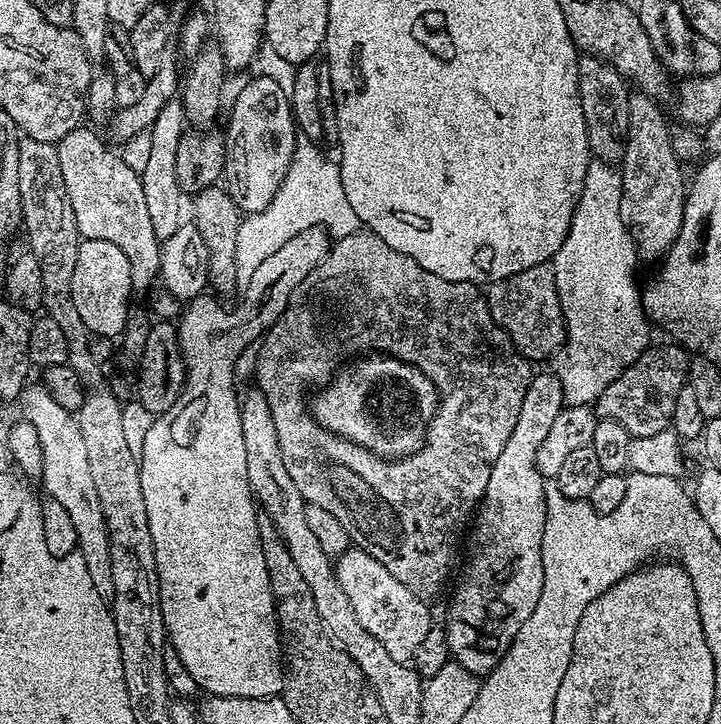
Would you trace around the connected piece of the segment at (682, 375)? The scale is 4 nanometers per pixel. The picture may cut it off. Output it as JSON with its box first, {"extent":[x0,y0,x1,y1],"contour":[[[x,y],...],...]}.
{"extent":[594,342,690,438],"contour":[[[667,342],[648,347],[634,363],[602,394],[594,405],[597,417],[614,422],[622,422],[626,430],[636,438],[649,437],[659,431],[666,431],[672,423],[674,402],[688,382],[688,365],[690,356],[685,349],[675,342]]]}

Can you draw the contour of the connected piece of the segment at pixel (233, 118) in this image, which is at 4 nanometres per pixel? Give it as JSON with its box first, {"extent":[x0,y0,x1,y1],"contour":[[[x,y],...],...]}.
{"extent":[223,75,298,214],"contour":[[[257,75],[255,79],[237,94],[236,101],[232,104],[232,113],[228,116],[228,128],[226,127],[223,179],[228,180],[226,191],[231,194],[232,201],[244,214],[261,212],[276,197],[290,170],[298,135],[289,96],[282,92],[273,79],[262,75]]]}

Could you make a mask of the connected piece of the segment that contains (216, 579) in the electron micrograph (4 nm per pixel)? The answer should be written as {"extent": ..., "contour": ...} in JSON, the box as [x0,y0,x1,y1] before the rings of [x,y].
{"extent":[139,226,330,698],"contour":[[[317,226],[310,230],[302,230],[295,238],[290,238],[286,246],[274,250],[270,258],[265,258],[262,266],[254,270],[248,287],[243,289],[244,301],[231,312],[219,304],[217,297],[212,294],[196,296],[187,301],[184,313],[178,319],[180,333],[180,352],[184,355],[186,375],[184,389],[180,392],[178,402],[170,406],[163,414],[157,415],[152,421],[149,432],[146,433],[146,442],[142,445],[142,454],[139,456],[143,501],[146,502],[147,521],[150,526],[150,535],[153,539],[154,558],[157,560],[158,586],[160,587],[161,614],[164,619],[164,628],[167,632],[167,643],[174,650],[178,650],[178,658],[186,670],[190,670],[190,678],[194,678],[197,689],[203,690],[210,696],[241,696],[242,698],[279,697],[284,690],[284,673],[286,665],[282,659],[280,646],[280,627],[276,624],[276,603],[270,586],[270,574],[266,574],[266,558],[262,558],[262,542],[258,534],[258,505],[250,490],[250,482],[246,478],[246,445],[242,439],[242,418],[240,417],[240,396],[236,392],[236,359],[248,348],[248,343],[259,341],[264,333],[280,321],[280,316],[290,302],[290,294],[310,274],[310,270],[317,268],[322,261],[329,259],[328,243],[330,237],[323,227]]]}

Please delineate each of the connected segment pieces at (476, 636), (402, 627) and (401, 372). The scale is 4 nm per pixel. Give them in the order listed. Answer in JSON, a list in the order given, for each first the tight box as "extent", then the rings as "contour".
[{"extent":[442,371,566,678],"contour":[[[537,371],[528,383],[526,398],[522,398],[522,410],[518,410],[518,423],[514,434],[510,434],[494,470],[490,470],[490,482],[486,482],[484,498],[478,505],[474,516],[476,529],[472,532],[472,549],[468,552],[468,561],[464,564],[464,573],[456,584],[456,593],[448,604],[448,621],[442,624],[444,635],[448,637],[448,650],[451,659],[461,664],[481,678],[492,672],[498,662],[508,653],[508,647],[514,642],[522,622],[534,614],[538,598],[542,598],[542,530],[546,530],[546,478],[536,469],[536,455],[542,446],[542,438],[550,434],[554,418],[566,407],[562,382],[555,371]]]},{"extent":[335,547,434,662],"contour":[[[349,547],[348,551],[335,557],[336,577],[338,586],[346,590],[346,598],[350,598],[350,606],[354,606],[354,614],[358,614],[358,622],[386,646],[386,654],[401,662],[411,661],[418,650],[418,645],[426,638],[428,631],[433,628],[434,620],[428,613],[428,608],[421,597],[415,596],[378,558],[366,554],[362,548]]]},{"extent":[310,354,437,458],"contour":[[[364,354],[353,359],[347,366],[341,367],[332,379],[311,397],[310,414],[335,436],[352,440],[360,448],[373,452],[376,456],[399,458],[417,452],[426,443],[428,424],[434,418],[437,403],[436,388],[430,382],[430,378],[422,374],[422,370],[407,364],[397,356]]]}]

